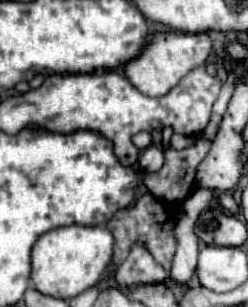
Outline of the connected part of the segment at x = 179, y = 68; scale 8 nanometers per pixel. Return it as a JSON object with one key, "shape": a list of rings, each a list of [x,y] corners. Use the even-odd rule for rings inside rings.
{"shape":[[[205,32],[201,34],[153,34],[143,54],[125,66],[125,76],[141,94],[165,96],[165,92],[175,88],[179,80],[187,76],[193,68],[205,66],[209,52],[211,52],[211,40],[209,40],[209,34]]]}

